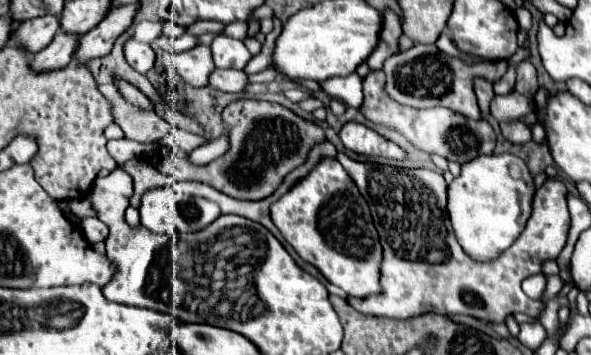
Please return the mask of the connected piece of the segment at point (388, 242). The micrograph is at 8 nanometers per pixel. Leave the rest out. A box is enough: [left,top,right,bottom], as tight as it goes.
[338,154,570,322]

